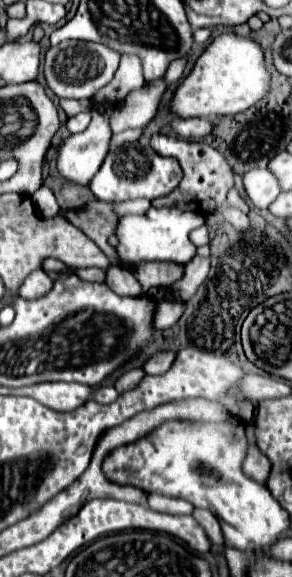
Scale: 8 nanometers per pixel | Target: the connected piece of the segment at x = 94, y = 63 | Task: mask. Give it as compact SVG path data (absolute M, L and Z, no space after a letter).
M67 40L57 46L51 46L45 52L45 62L43 62L45 82L59 98L93 98L95 92L113 78L119 66L119 58L121 58L119 52L107 48L105 44Z

